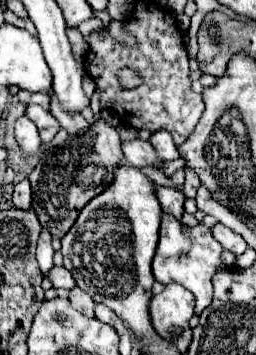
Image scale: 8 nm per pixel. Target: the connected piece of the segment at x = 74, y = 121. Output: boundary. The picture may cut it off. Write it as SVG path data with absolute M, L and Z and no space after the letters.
M50 92L50 98L52 98L52 114L56 116L56 120L60 122L60 126L68 132L68 134L84 134L88 132L88 122L84 120L82 114L68 114L68 112L62 112L62 108L58 108L58 100L54 100L54 92Z

